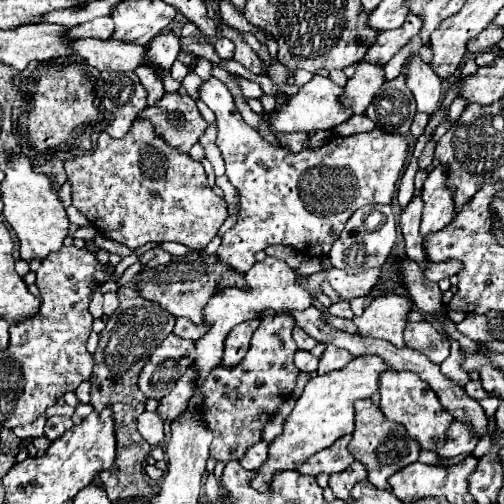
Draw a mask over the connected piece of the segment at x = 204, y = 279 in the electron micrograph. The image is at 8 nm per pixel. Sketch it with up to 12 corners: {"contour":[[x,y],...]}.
{"contour":[[216,256],[142,268],[138,296],[202,324],[216,284],[244,288]]}

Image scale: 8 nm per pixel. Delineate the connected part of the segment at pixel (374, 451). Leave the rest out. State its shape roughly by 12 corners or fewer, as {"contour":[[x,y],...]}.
{"contour":[[358,400],[350,454],[368,482],[418,460],[420,446],[372,400]]}

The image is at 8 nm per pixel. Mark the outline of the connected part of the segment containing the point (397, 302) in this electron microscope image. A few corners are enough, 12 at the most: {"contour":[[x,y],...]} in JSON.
{"contour":[[382,294],[362,316],[354,316],[360,336],[404,346],[410,302]]}

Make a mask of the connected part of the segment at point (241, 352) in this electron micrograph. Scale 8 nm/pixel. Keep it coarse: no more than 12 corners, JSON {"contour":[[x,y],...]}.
{"contour":[[258,320],[232,328],[224,344],[224,366],[240,364]]}

